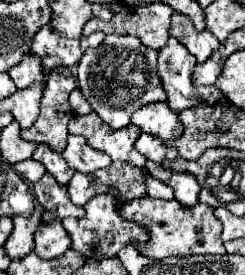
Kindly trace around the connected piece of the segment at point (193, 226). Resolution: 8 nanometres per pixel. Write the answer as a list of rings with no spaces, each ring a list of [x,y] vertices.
[[[139,197],[121,207],[121,217],[141,225],[149,233],[149,241],[145,247],[139,247],[139,253],[151,259],[165,259],[165,257],[191,257],[191,255],[223,255],[227,253],[221,241],[223,225],[213,215],[213,207],[197,203],[193,207],[183,207],[179,201],[163,201],[163,199],[149,199]]]

